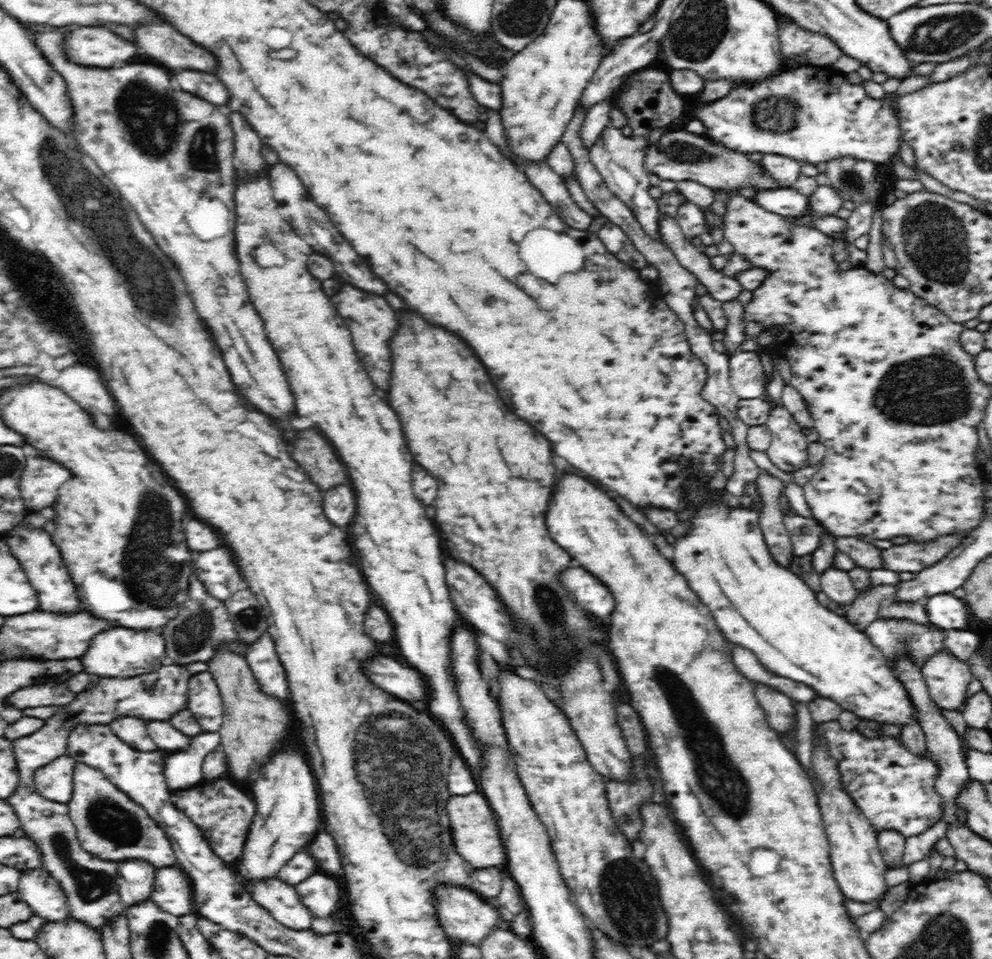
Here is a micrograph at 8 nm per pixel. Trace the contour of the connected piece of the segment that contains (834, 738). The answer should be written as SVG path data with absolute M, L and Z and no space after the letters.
M837 720L818 724L814 738L819 738L828 745L828 753L838 763L838 773L840 773L844 791L854 800L855 805L877 831L897 830L902 833L902 836L908 838L924 832L941 820L941 814L946 805L942 803L942 799L938 797L938 792L935 789L935 780L938 776L937 764L927 752L923 757L912 755L903 745L901 738L890 738L879 734L869 738L860 734L858 730L846 731L842 729Z

